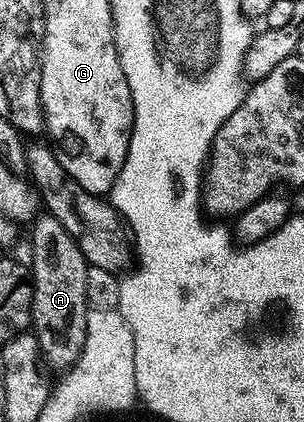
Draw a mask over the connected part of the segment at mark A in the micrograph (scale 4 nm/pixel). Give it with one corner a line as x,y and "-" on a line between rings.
46,212
38,213
31,223
31,229
33,229
33,262
31,261
33,321
31,330
37,335
44,361
50,367
53,365
67,368
72,365
85,343
85,318
91,309
87,300
87,272
90,265
86,262
83,252
80,251
79,244
75,242
70,232
59,224
55,216

